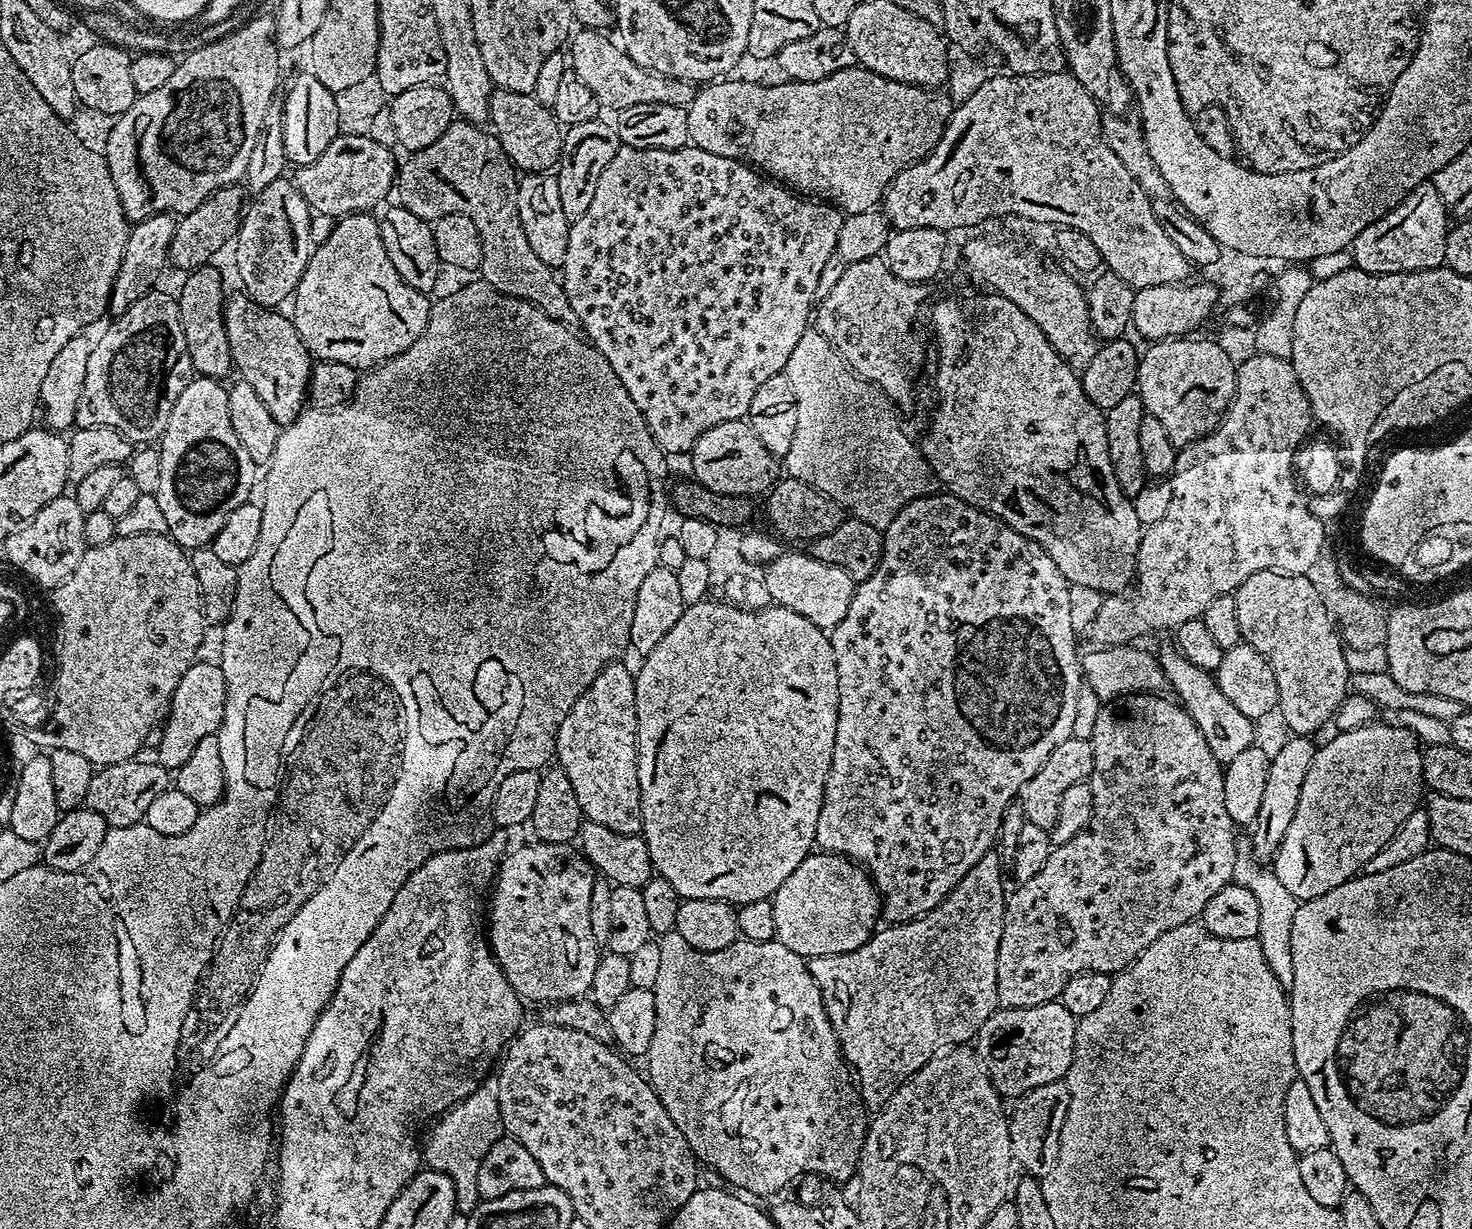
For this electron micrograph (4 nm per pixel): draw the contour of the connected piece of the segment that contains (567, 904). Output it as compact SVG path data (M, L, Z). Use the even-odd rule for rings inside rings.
M531 843L513 852L511 849L496 869L490 889L492 904L490 900L486 912L486 939L506 982L510 982L521 1001L537 1000L537 1005L543 1006L559 1000L579 1000L591 993L594 966L598 966L602 955L590 928L591 891L598 876L572 844Z

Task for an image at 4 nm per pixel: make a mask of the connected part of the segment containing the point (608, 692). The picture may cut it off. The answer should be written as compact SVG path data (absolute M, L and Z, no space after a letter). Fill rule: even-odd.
M624 662L606 665L598 678L590 682L582 698L570 706L570 714L566 714L562 726L558 726L554 760L566 778L570 778L570 786L574 786L584 820L593 820L598 826L607 826L609 830L618 830L618 834L631 836L643 829L636 765L636 678L631 667L628 669Z

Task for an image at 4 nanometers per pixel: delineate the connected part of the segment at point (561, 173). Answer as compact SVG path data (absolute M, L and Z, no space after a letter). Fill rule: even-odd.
M603 118L587 120L581 124L573 124L563 133L560 161L554 175L558 182L558 191L562 210L571 222L582 218L586 209L594 199L594 190L598 187L598 178L602 178L602 170L606 170L610 158L622 147L615 127Z

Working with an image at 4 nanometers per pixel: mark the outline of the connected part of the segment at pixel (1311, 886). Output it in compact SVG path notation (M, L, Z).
M1363 724L1345 732L1337 731L1333 740L1317 747L1314 762L1306 770L1306 782L1298 794L1298 811L1290 826L1286 826L1286 838L1274 861L1274 871L1278 882L1294 894L1298 901L1318 898L1334 886L1351 880L1363 873L1366 862L1394 838L1398 826L1410 818L1410 814L1421 803L1420 791L1425 791L1424 752L1416 741L1416 736L1408 728L1399 728L1396 724Z

